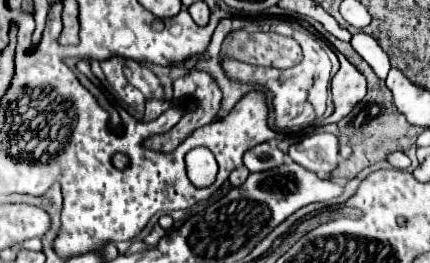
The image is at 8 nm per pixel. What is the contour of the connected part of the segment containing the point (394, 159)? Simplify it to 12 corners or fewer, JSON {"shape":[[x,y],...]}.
{"shape":[[401,150],[387,154],[387,162],[399,170],[409,168],[411,160]]}

